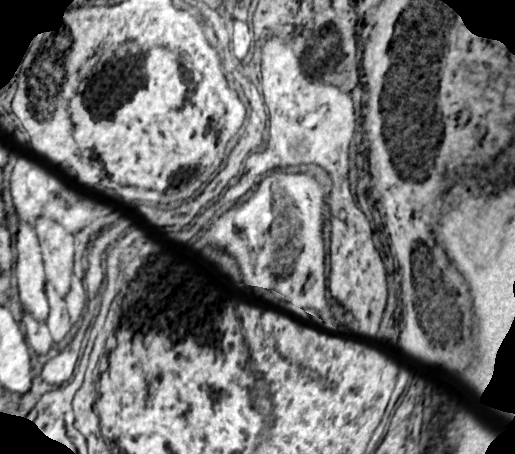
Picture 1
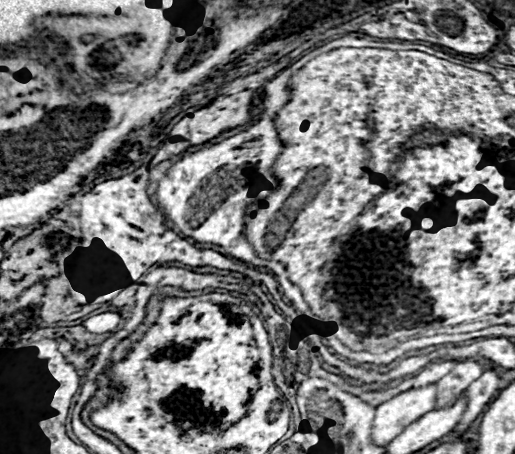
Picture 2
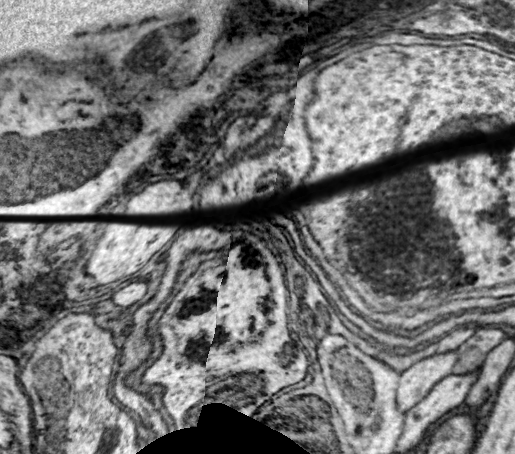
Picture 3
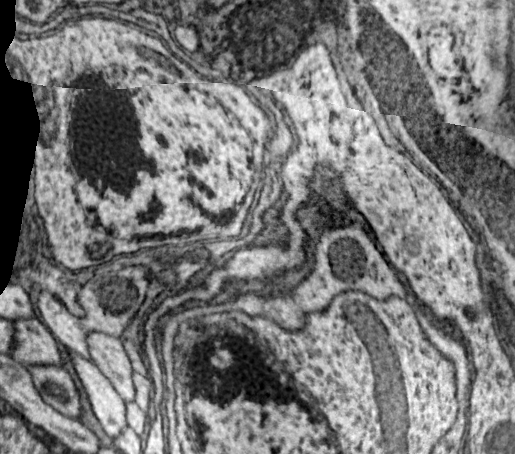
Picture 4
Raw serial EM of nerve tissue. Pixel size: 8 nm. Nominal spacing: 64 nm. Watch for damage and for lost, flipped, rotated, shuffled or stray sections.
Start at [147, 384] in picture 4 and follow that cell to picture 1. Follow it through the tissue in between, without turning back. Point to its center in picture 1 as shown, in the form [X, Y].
[76, 300]

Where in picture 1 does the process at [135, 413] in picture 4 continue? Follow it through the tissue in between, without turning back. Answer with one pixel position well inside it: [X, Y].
[57, 322]

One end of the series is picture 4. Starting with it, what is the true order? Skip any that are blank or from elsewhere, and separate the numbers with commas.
4, 1, 2, 3

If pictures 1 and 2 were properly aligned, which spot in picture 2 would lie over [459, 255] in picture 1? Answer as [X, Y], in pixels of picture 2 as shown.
[150, 35]

